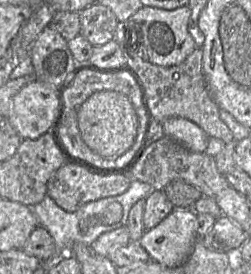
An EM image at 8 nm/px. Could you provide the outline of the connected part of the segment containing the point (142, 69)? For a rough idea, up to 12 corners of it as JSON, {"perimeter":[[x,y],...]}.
{"perimeter":[[135,23],[115,40],[152,119],[184,118],[234,141],[203,72],[202,49],[178,65],[146,60]]}

